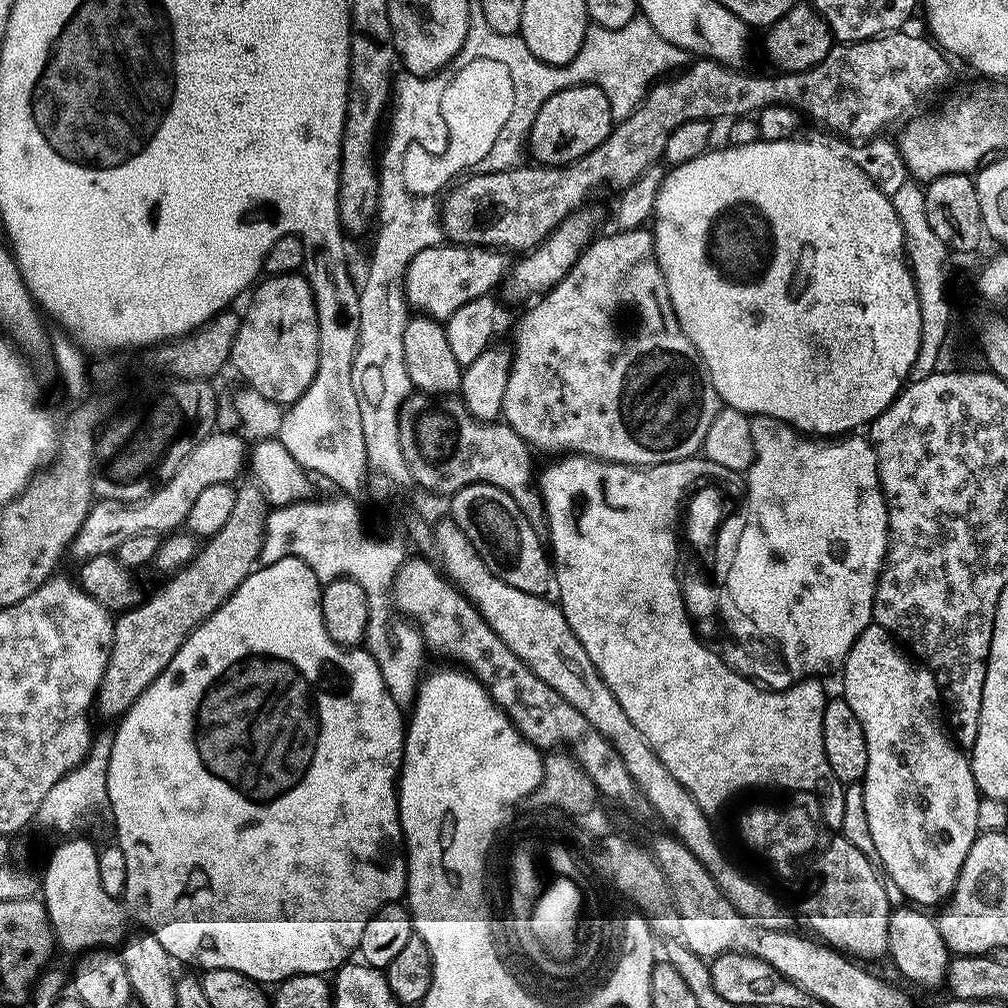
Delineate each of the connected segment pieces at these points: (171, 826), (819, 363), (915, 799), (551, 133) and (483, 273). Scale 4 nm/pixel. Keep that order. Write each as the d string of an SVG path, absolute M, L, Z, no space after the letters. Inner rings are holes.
M293 556L282 558L273 564L265 564L257 567L234 590L234 594L223 606L206 622L202 622L186 638L186 642L178 650L176 659L154 678L152 685L140 695L130 706L130 710L119 717L117 728L114 728L112 737L112 749L110 750L110 770L108 771L108 808L112 820L116 823L116 840L120 843L120 856L124 859L124 896L122 903L128 910L128 915L133 921L141 924L147 935L158 938L162 942L166 954L172 956L173 961L184 964L197 964L200 970L209 968L221 968L222 970L238 971L250 980L259 982L261 985L275 986L281 980L297 976L298 974L310 974L324 976L335 973L337 967L345 963L348 956L353 955L354 950L359 949L362 942L362 930L366 930L366 922L384 904L395 904L405 895L408 886L408 862L404 847L404 831L400 825L400 801L398 799L398 777L400 764L404 760L404 733L406 731L406 716L400 707L390 698L390 690L386 690L386 682L382 682L382 670L378 670L378 662L369 654L363 646L345 646L334 642L330 634L326 634L326 622L322 622L322 606L320 605L320 593L322 582L310 570L306 562L302 562Z
M793 138L790 140L755 140L753 144L746 146L724 146L721 152L709 150L694 158L690 162L682 162L667 169L664 181L657 191L654 215L650 220L650 231L652 234L652 250L656 254L656 265L662 272L662 278L666 282L668 291L668 302L671 315L678 318L686 338L696 348L696 354L700 357L700 363L703 371L706 373L709 381L714 386L716 395L727 407L737 408L739 412L751 414L752 416L769 416L778 418L783 424L788 424L801 434L811 434L816 438L840 438L845 434L855 433L860 427L871 425L873 420L878 418L894 402L894 398L904 387L911 374L911 367L914 366L914 360L918 355L919 339L921 337L921 311L919 310L918 292L915 289L915 279L912 276L912 270L905 259L905 250L903 242L903 224L895 213L892 205L892 197L882 194L879 183L872 180L855 164L852 160L847 160L844 156L839 156L832 148L827 148L824 144L815 144L812 140L800 140Z
M875 622L868 625L866 630L850 646L850 654L844 659L842 673L844 672L844 692L842 698L854 710L858 717L858 722L862 722L862 730L866 734L866 774L862 781L864 788L864 820L868 823L868 836L872 839L871 851L876 851L875 859L882 869L883 875L890 881L891 887L901 892L905 896L905 901L911 902L916 906L928 906L924 904L936 904L940 906L951 896L954 886L958 882L958 874L962 870L962 862L966 862L966 854L970 854L970 846L975 842L978 835L978 802L982 799L979 790L976 789L974 774L969 757L965 749L959 747L951 735L946 731L945 721L942 719L942 704L940 687L936 685L936 679L931 670L917 662L891 634L882 626Z
M579 84L566 90L558 90L538 110L528 132L527 155L532 155L537 165L559 168L561 164L573 164L578 158L590 154L594 146L602 146L614 127L610 98L596 84Z
M451 242L435 244L433 248L414 254L404 275L404 298L409 309L419 315L446 321L458 306L466 306L466 302L474 302L474 298L489 295L493 291L491 288L501 287L510 267L507 258L503 251L494 248L475 248Z

